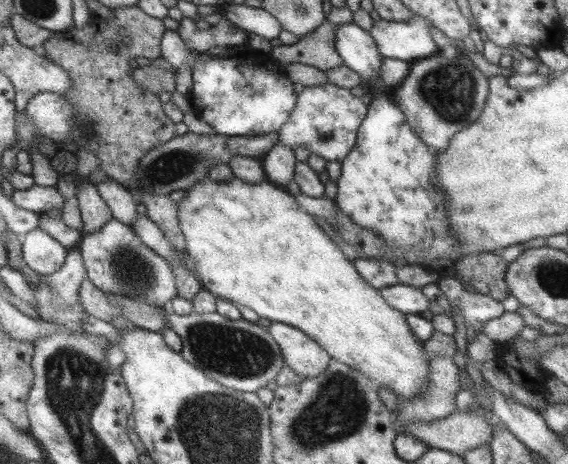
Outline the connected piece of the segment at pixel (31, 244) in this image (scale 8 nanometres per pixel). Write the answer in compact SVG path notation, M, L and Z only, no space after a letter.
M37 227L21 236L20 253L25 266L40 275L49 275L62 266L67 251L49 234Z

